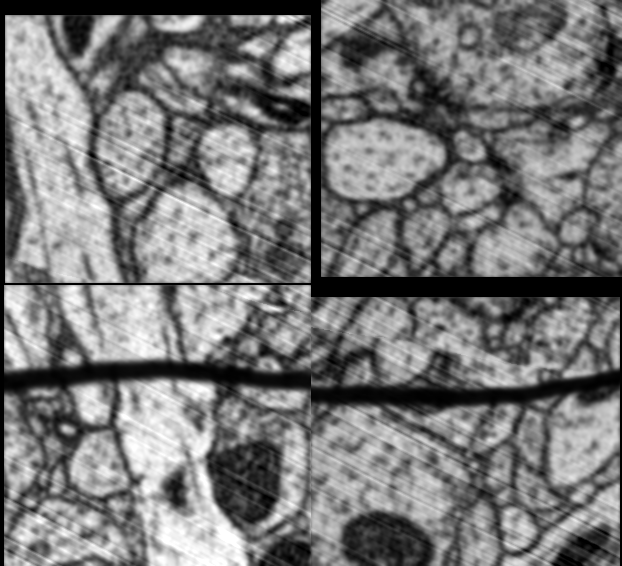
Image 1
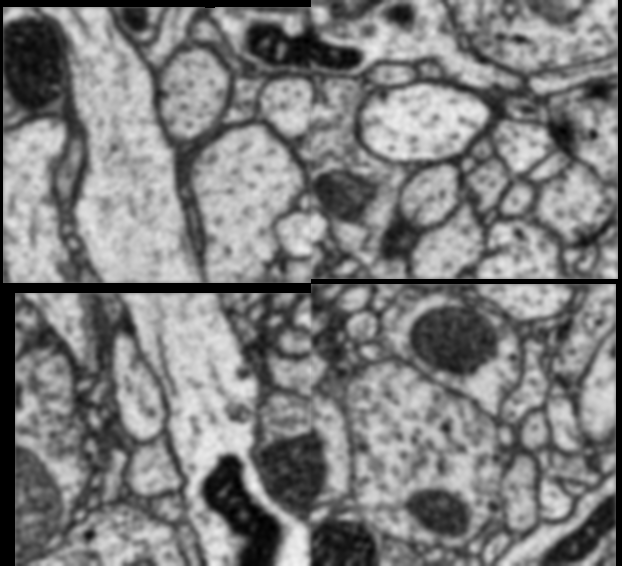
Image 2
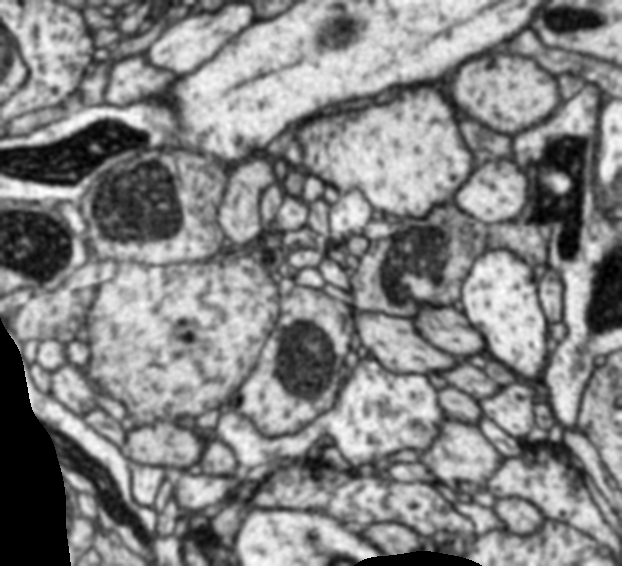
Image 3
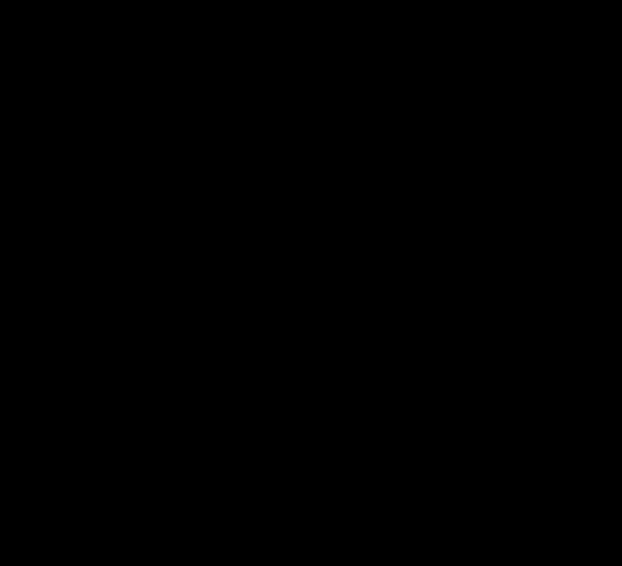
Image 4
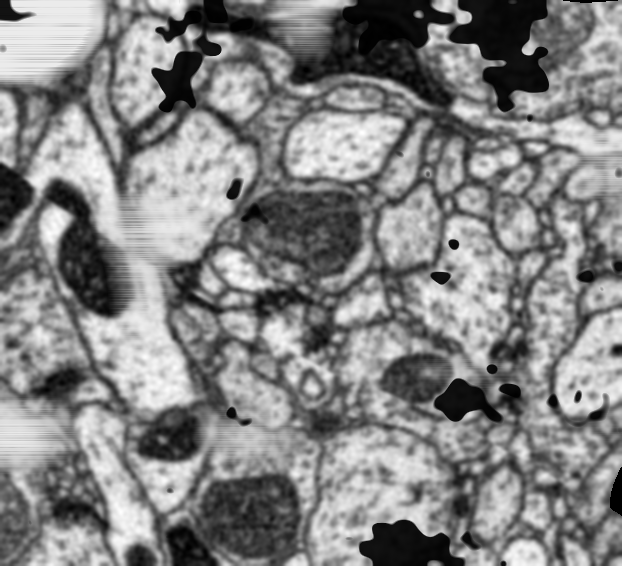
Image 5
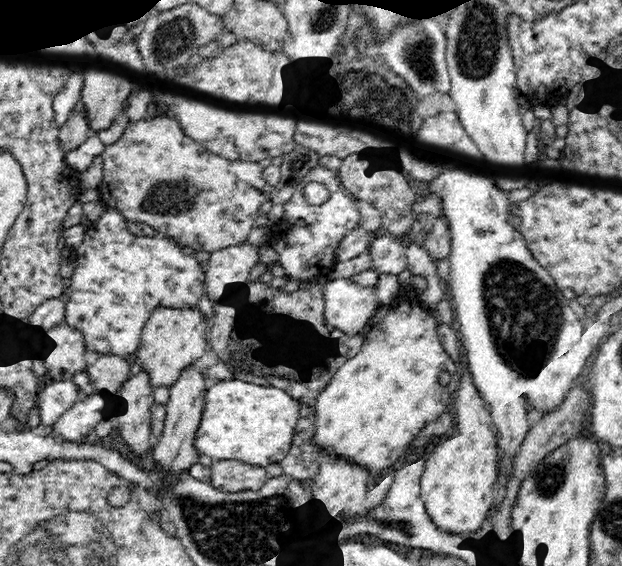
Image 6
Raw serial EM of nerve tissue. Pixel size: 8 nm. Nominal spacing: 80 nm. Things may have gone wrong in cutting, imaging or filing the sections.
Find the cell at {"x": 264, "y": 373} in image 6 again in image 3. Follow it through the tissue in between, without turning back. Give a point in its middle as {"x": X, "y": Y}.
{"x": 420, "y": 267}

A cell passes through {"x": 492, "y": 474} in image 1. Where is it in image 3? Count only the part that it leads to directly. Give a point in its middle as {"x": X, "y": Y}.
{"x": 216, "y": 460}

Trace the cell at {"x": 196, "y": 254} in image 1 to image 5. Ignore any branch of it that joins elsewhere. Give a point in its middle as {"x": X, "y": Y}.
{"x": 175, "y": 197}

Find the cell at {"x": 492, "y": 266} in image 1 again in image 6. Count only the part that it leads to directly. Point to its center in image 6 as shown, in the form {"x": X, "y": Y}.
{"x": 64, "y": 354}

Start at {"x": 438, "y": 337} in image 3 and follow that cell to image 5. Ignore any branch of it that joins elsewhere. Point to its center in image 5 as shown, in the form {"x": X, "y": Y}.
{"x": 399, "y": 177}

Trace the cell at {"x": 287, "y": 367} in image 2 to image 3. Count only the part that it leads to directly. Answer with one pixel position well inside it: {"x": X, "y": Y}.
{"x": 240, "y": 216}

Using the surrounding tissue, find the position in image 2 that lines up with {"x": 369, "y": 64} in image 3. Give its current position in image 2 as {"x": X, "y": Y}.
{"x": 161, "y": 218}

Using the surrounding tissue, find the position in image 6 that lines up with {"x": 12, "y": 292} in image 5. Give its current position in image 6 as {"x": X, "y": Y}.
{"x": 600, "y": 272}

